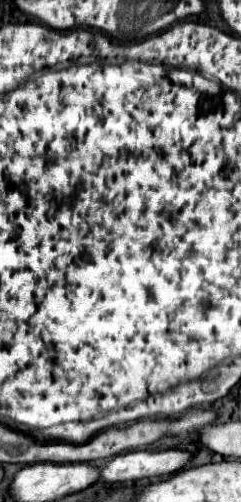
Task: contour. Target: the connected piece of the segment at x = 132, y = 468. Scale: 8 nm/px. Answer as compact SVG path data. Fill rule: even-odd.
M140 449L130 453L120 453L106 461L100 471L104 481L138 481L146 477L164 477L180 471L190 461L190 453L180 449Z

